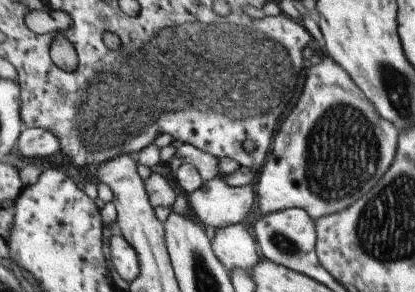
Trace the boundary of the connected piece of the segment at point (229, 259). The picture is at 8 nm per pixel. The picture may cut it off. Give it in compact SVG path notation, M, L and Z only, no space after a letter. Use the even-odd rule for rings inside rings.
M235 224L220 228L215 232L212 246L220 262L231 270L244 268L250 272L260 262L254 236L244 224Z

